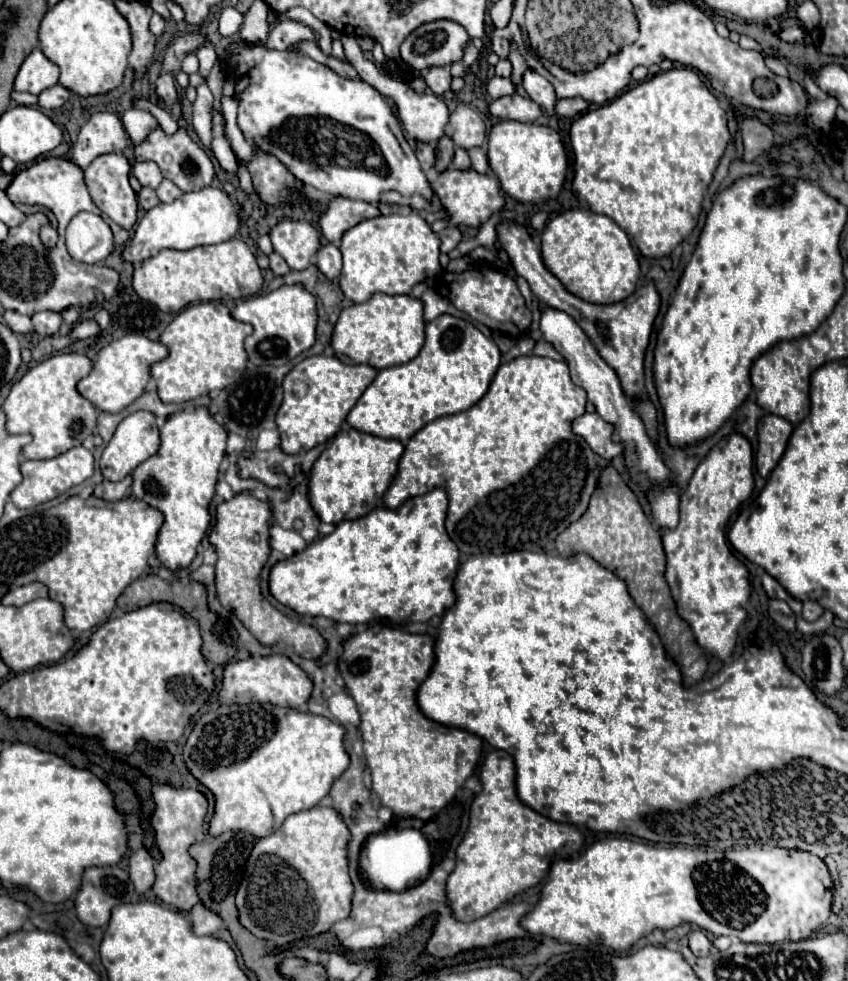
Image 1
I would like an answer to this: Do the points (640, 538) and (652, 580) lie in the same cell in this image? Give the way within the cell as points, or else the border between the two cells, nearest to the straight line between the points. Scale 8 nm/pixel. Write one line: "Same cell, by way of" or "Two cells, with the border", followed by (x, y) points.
Same cell, by way of (653, 574)

